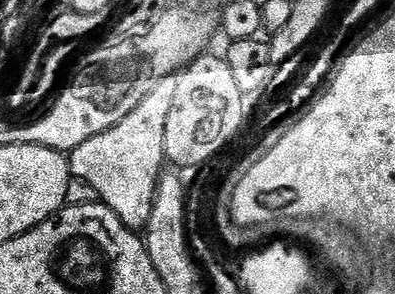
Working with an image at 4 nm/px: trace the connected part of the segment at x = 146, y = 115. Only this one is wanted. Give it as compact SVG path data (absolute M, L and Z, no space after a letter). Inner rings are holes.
M174 75L163 77L121 123L109 127L109 131L101 135L93 135L93 139L85 139L81 147L72 149L69 154L72 178L84 180L93 187L98 200L110 207L121 223L136 231L146 226L149 211L153 209L153 195L165 169L165 123L169 119L175 88Z

